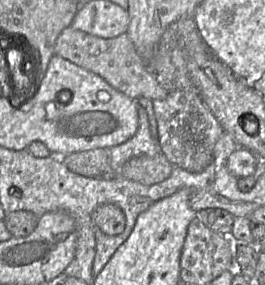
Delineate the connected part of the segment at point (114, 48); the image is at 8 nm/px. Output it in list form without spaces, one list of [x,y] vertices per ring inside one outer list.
[[[69,26],[63,29],[57,37],[54,53],[85,70],[97,74],[114,89],[130,98],[161,100],[165,99],[168,94],[168,91],[163,89],[148,71],[145,62],[136,53],[127,33],[120,34],[115,38],[101,38]]]

